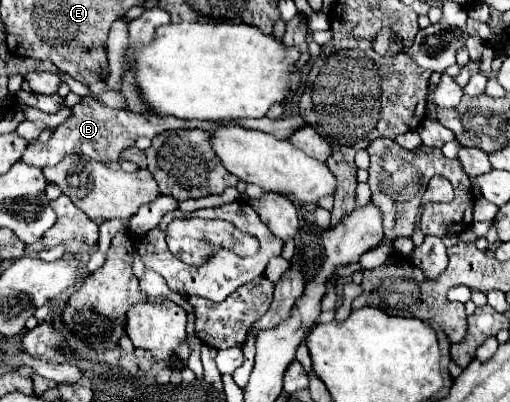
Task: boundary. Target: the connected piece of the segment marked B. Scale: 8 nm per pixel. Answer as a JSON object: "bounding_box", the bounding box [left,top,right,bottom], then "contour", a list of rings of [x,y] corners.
{"bounding_box":[22,98,212,168],"contour":[[[84,98],[82,104],[74,106],[74,114],[60,124],[54,132],[52,138],[46,144],[40,142],[32,142],[22,160],[44,168],[44,166],[54,166],[60,160],[64,160],[70,154],[86,154],[94,160],[102,160],[102,158],[110,158],[110,160],[118,160],[118,154],[132,146],[134,138],[138,136],[148,136],[154,138],[156,134],[164,132],[164,130],[174,130],[174,128],[202,128],[202,130],[210,130],[212,122],[200,122],[200,120],[178,120],[172,116],[140,116],[140,114],[132,114],[126,110],[112,110],[108,106],[102,106],[100,102],[96,102],[94,98]]]}

